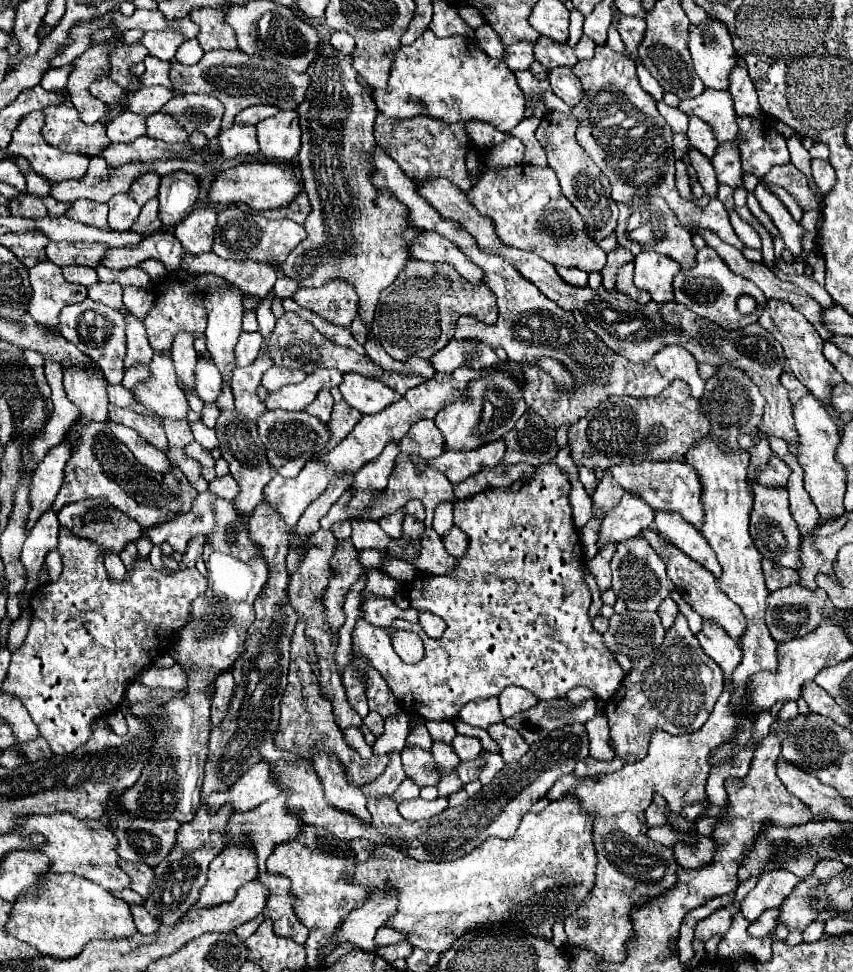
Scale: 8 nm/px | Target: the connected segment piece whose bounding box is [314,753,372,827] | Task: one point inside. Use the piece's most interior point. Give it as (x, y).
(340, 795)

